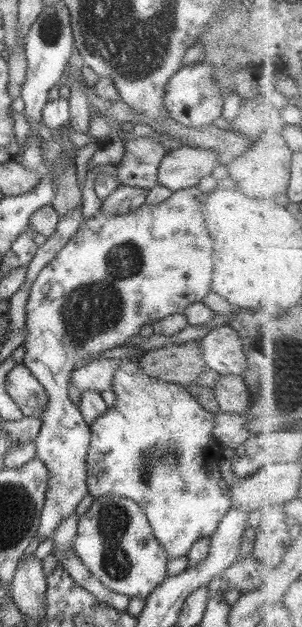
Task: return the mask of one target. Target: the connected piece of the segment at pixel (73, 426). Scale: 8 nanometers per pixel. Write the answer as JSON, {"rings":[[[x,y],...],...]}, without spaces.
{"rings":[[[190,187],[181,191],[171,193],[171,197],[160,203],[159,205],[153,205],[147,202],[147,205],[143,205],[137,208],[135,211],[126,212],[116,216],[105,215],[101,209],[99,213],[89,221],[83,221],[80,225],[78,232],[74,235],[65,247],[57,253],[56,258],[52,259],[36,277],[36,281],[32,283],[32,287],[29,291],[29,299],[26,305],[26,318],[25,323],[26,337],[22,346],[24,346],[24,357],[22,357],[22,363],[32,372],[32,375],[38,379],[40,384],[44,386],[46,393],[48,394],[48,405],[46,409],[40,415],[42,418],[42,427],[40,427],[39,434],[35,437],[33,443],[36,447],[36,456],[44,463],[44,466],[48,468],[48,487],[46,489],[46,499],[42,507],[41,516],[39,517],[38,537],[41,541],[52,537],[56,527],[59,523],[70,517],[75,513],[78,504],[89,494],[88,485],[86,483],[87,478],[87,464],[86,457],[89,450],[91,431],[84,414],[80,412],[78,408],[68,398],[68,383],[71,381],[71,373],[90,359],[96,359],[103,351],[107,349],[114,349],[114,347],[124,345],[124,342],[128,342],[128,338],[132,338],[130,335],[136,335],[140,329],[146,324],[152,324],[154,321],[159,321],[168,315],[184,314],[186,307],[189,307],[192,303],[202,303],[204,296],[211,291],[212,272],[214,271],[213,261],[213,247],[214,241],[210,238],[207,231],[207,224],[203,217],[203,202],[206,200],[207,195],[212,193],[202,193],[200,189]]]}

